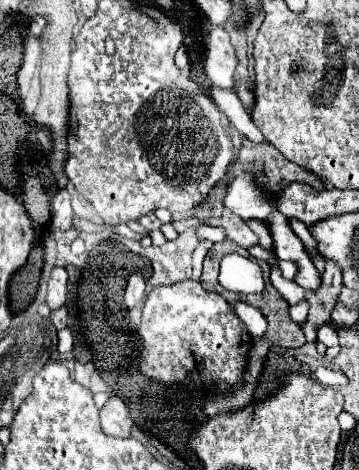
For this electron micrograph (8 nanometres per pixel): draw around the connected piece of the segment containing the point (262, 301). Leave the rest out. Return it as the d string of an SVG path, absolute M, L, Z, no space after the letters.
M265 278L267 288L265 292L257 294L257 296L247 296L247 294L235 294L229 292L229 296L225 296L225 300L229 304L235 302L247 302L255 308L259 308L263 312L263 316L269 322L269 328L265 332L265 340L269 344L275 346L287 346L287 348L297 348L303 346L307 340L303 336L301 326L297 326L295 322L291 322L289 318L289 304L285 302L285 298L281 298L281 294L269 284L269 280Z

